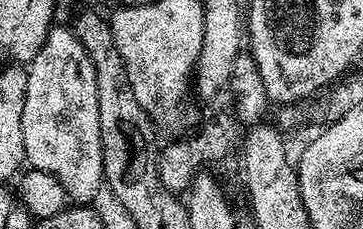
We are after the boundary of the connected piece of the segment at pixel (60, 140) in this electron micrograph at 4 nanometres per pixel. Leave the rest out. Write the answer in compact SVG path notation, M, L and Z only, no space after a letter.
M56 24L41 51L26 66L25 111L21 115L23 131L23 156L26 164L40 169L59 180L67 191L68 198L75 203L91 203L105 185L103 175L103 148L101 147L101 123L97 103L97 79L95 64L85 51L81 39L77 39L74 28Z

